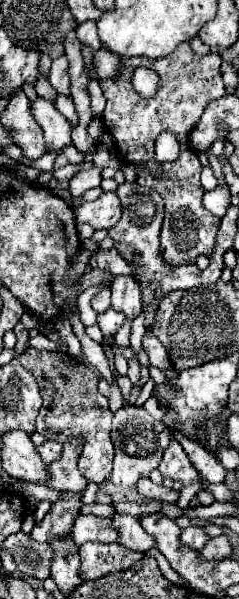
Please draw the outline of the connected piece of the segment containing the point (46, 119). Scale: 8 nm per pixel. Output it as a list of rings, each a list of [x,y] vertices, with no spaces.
[[[36,97],[36,101],[30,101],[30,107],[36,123],[44,131],[48,151],[60,151],[64,145],[70,145],[70,123],[52,101]]]

